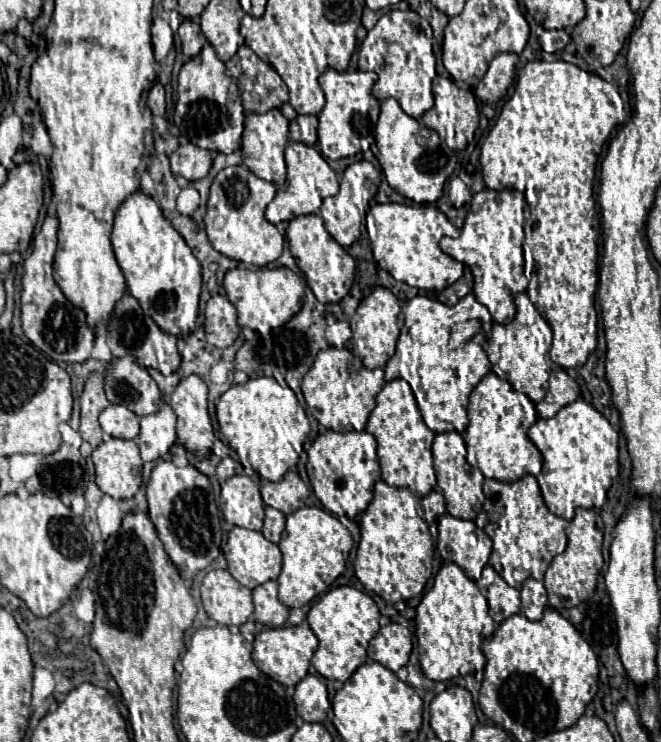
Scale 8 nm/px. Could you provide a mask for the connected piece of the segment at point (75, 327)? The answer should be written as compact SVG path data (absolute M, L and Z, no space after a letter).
M47 217L39 235L33 239L33 253L23 263L23 293L21 293L21 327L25 337L51 361L75 363L87 361L95 343L95 333L85 321L85 313L75 309L53 281L51 265L57 249L57 219Z

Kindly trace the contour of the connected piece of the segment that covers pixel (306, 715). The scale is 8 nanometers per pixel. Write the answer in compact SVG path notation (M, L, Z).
M307 675L303 681L299 681L293 699L295 699L297 713L303 717L303 721L309 721L309 723L325 721L331 705L327 697L327 687L319 677Z

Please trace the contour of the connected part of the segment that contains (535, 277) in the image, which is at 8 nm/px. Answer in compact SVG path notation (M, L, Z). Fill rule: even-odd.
M537 59L519 71L515 93L503 105L495 127L481 147L479 161L487 189L521 191L529 203L533 227L525 239L524 251L531 253L533 273L529 277L527 293L543 319L553 329L549 355L551 361L563 369L581 367L597 345L597 311L593 301L599 283L597 239L601 221L595 209L593 183L603 143L623 121L625 107L619 91L611 83L595 73L587 73L577 65L562 60L547 63Z

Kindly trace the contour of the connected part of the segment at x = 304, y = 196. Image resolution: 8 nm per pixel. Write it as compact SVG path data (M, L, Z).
M289 143L287 145L287 149L285 149L287 181L285 181L283 187L277 189L275 199L267 206L265 218L269 222L276 225L280 222L291 221L293 217L299 217L299 215L309 215L309 213L319 211L323 197L317 189L317 181L315 181L313 167L311 167L311 165L317 165L319 161L325 161L325 159L313 147L303 145L303 143Z

